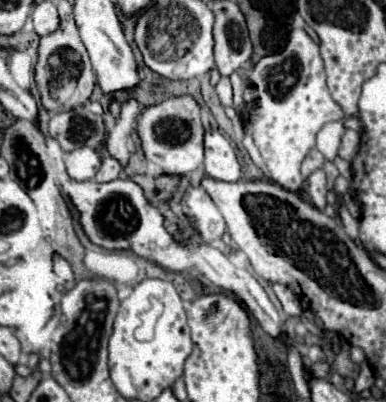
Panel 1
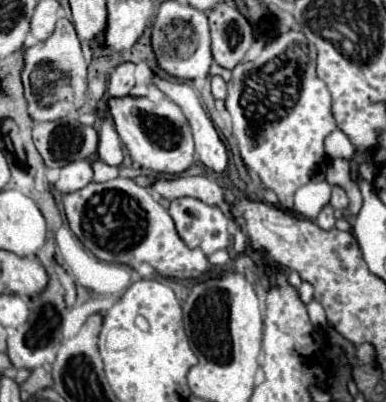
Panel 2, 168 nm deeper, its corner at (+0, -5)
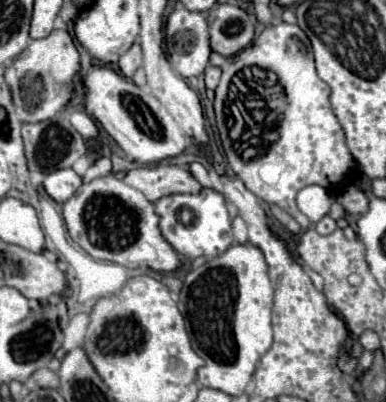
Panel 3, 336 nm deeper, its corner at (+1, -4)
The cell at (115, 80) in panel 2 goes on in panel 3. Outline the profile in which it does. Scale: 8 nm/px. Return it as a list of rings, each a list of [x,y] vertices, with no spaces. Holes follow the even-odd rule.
[[[135,43],[121,59],[119,59],[119,69],[121,69],[121,73],[125,75],[125,77],[131,77],[135,71],[137,71],[137,67],[141,65],[141,47]]]

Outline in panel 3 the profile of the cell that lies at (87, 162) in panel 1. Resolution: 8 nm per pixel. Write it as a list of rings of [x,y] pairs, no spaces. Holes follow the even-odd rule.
[[[73,169],[53,171],[43,181],[47,195],[57,203],[65,203],[79,189],[79,185],[81,185],[81,177]]]

